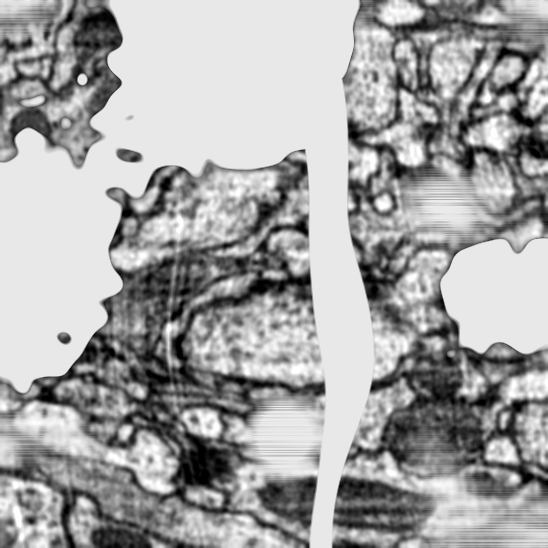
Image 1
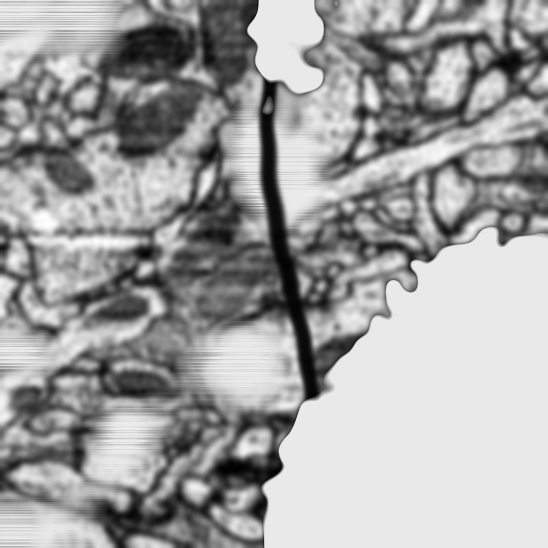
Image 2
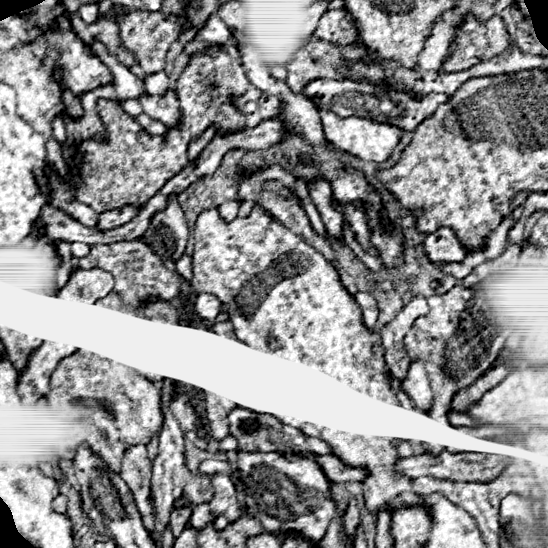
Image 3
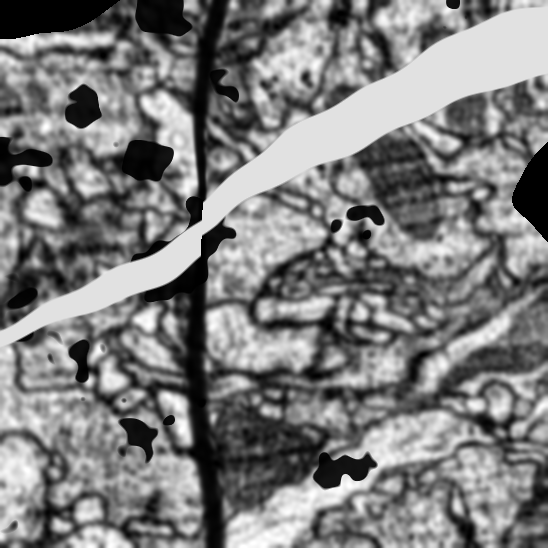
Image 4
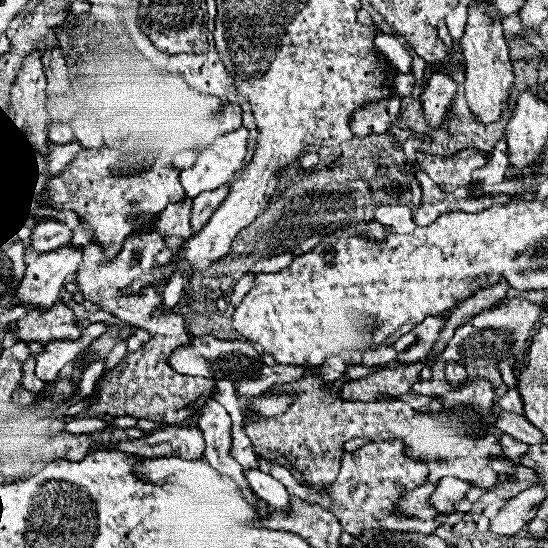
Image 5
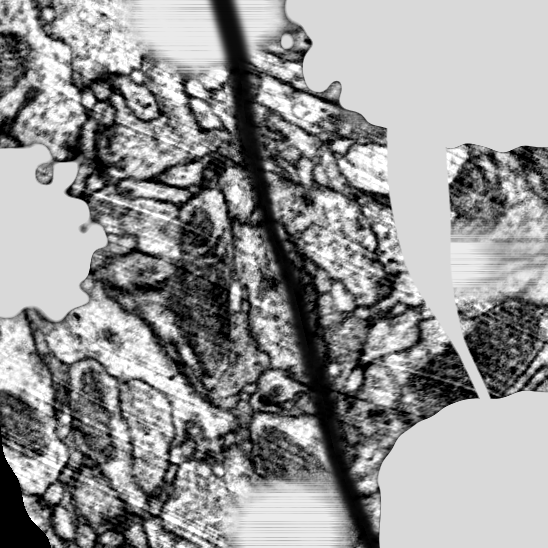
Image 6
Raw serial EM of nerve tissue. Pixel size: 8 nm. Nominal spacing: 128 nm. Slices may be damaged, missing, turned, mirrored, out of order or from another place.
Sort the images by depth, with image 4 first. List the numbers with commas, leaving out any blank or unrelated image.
4, 6, 3, 5, 2, 1

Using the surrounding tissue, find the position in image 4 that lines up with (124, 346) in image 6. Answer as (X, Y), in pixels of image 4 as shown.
(287, 525)

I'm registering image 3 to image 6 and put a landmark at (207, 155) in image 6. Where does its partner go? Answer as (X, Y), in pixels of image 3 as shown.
(165, 182)

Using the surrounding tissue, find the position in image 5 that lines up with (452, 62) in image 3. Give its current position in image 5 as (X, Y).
(200, 38)

